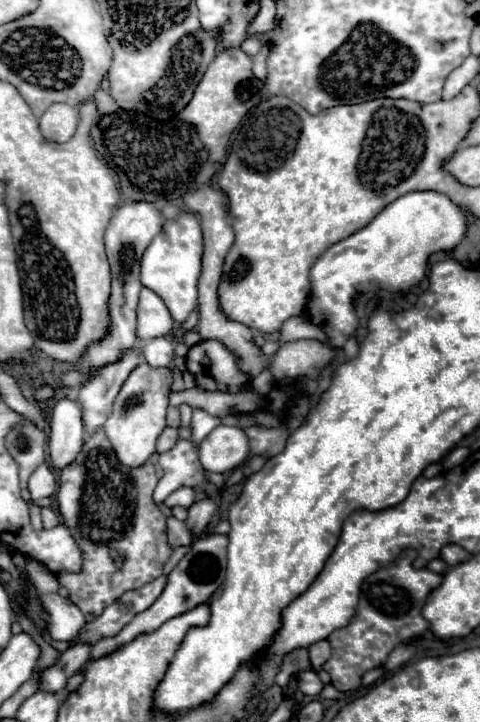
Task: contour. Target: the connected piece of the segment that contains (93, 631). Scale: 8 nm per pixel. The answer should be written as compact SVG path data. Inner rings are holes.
M161 575L137 591L123 593L113 605L109 605L103 611L103 615L99 615L99 619L87 623L83 631L71 641L71 645L83 643L83 645L93 647L97 641L105 637L115 637L135 615L139 615L141 611L145 611L147 607L155 603L155 599L161 595L165 587L165 581L167 577Z

